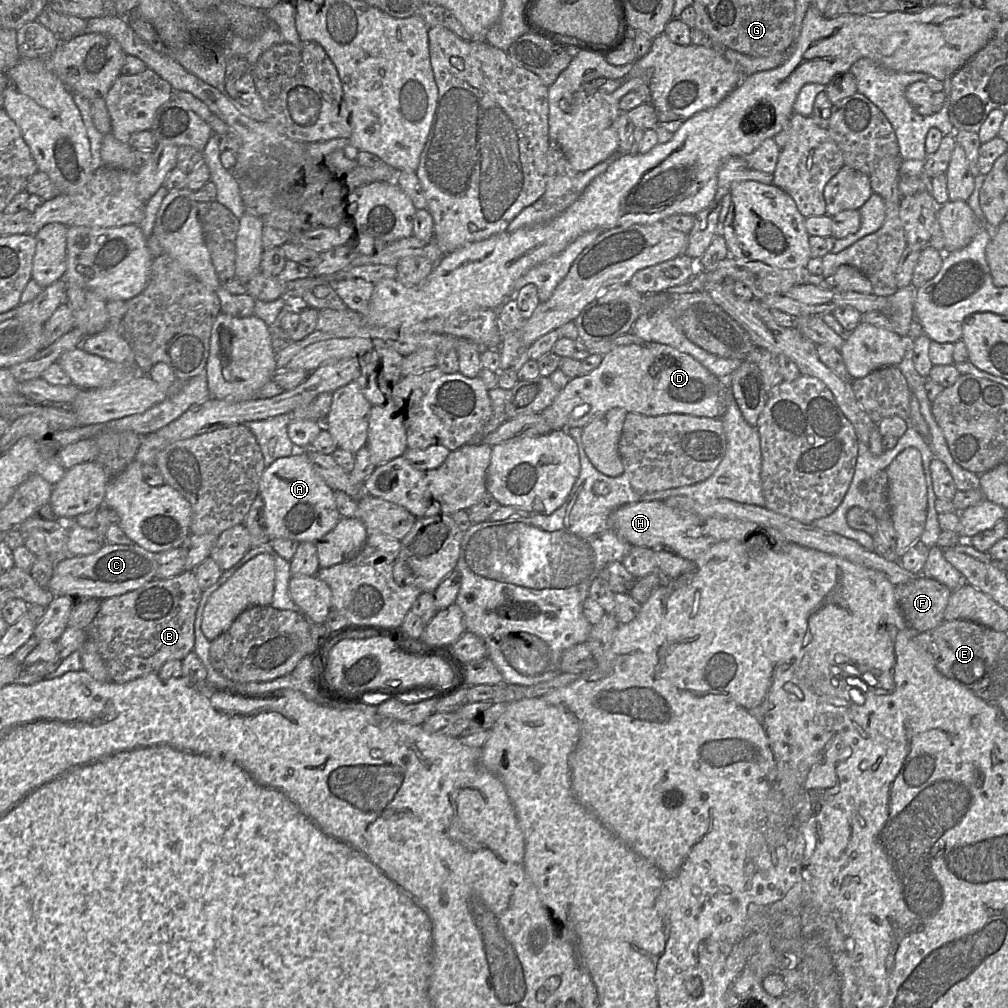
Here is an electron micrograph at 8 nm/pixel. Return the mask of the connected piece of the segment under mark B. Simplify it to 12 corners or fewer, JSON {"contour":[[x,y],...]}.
{"contour":[[193,571],[101,600],[88,627],[111,681],[193,650]]}

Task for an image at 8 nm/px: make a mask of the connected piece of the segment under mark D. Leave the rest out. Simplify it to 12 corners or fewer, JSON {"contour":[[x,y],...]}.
{"contour":[[657,342],[614,348],[540,412],[721,418],[729,378]]}

